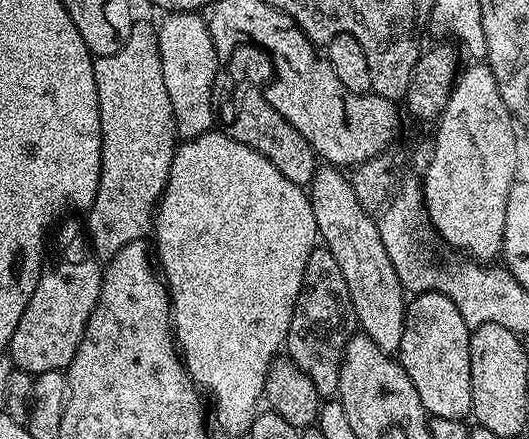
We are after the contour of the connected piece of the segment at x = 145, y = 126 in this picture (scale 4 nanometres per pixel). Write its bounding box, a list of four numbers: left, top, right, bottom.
[86,20,177,260]

